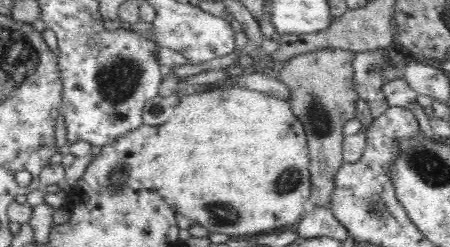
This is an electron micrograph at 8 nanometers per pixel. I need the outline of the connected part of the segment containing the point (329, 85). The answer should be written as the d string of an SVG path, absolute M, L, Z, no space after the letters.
M318 50L298 54L283 62L276 78L292 89L291 104L294 115L303 124L308 137L310 157L310 188L307 209L332 209L332 196L336 192L336 174L343 164L342 139L346 122L356 117L359 96L353 85L355 53L348 50Z

